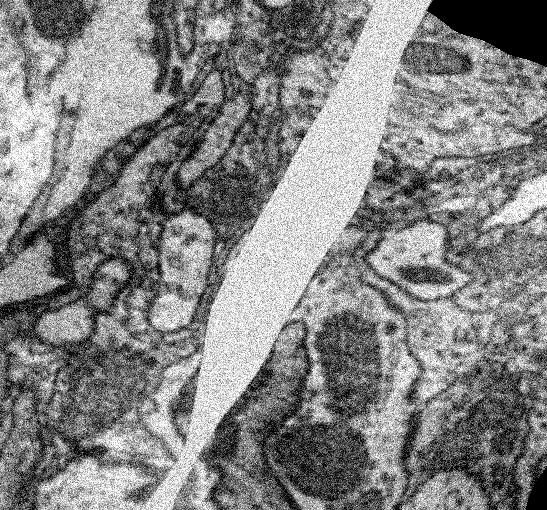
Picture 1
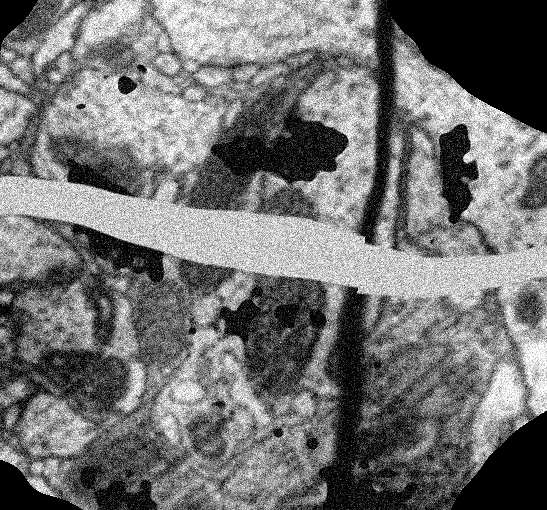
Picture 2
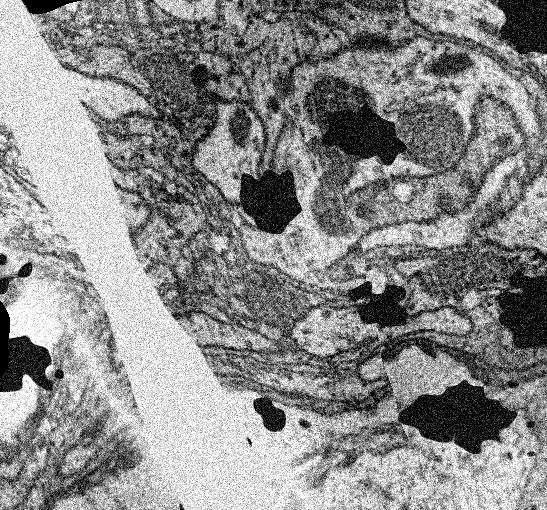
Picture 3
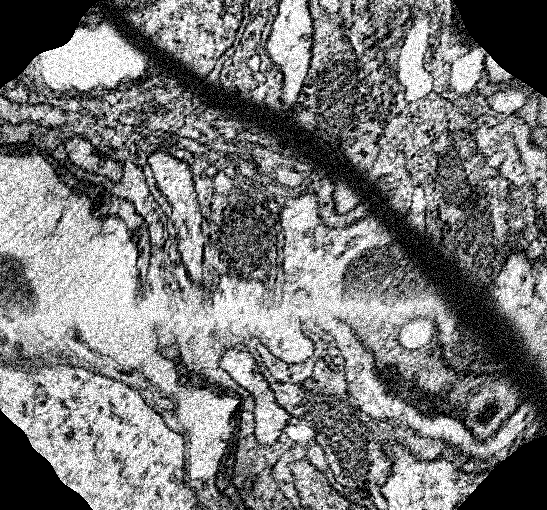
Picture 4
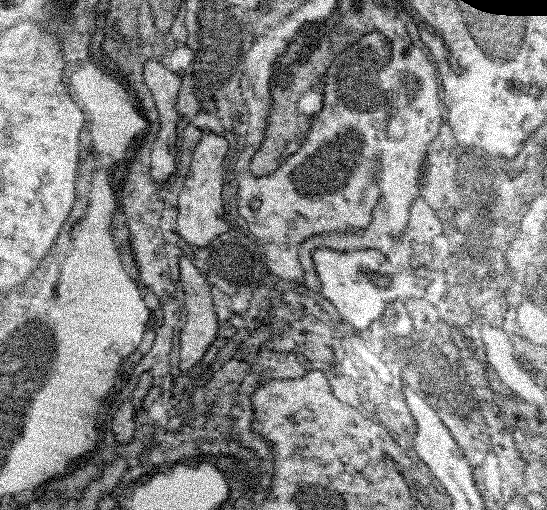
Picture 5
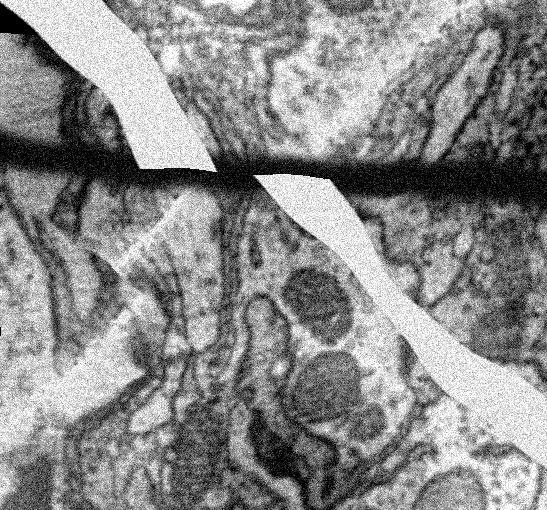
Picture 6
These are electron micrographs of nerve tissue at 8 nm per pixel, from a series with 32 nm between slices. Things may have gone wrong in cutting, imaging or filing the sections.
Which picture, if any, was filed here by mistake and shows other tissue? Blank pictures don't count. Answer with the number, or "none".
2

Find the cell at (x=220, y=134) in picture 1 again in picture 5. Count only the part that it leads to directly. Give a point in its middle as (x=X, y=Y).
(x=198, y=334)

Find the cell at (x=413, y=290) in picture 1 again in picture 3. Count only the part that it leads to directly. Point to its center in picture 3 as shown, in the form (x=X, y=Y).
(x=230, y=154)

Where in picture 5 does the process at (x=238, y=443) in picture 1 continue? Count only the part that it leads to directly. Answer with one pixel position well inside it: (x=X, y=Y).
(x=303, y=68)

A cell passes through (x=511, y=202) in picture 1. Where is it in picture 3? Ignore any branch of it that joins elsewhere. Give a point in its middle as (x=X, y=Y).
(x=111, y=99)

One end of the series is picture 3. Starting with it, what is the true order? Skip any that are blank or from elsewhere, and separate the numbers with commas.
3, 4, 5, 6, 1

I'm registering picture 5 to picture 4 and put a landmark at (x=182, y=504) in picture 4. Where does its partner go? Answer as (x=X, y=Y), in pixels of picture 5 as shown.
(x=49, y=65)

